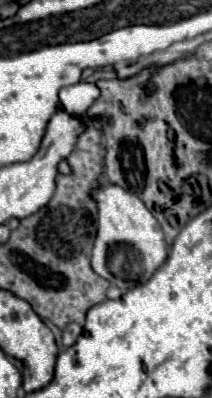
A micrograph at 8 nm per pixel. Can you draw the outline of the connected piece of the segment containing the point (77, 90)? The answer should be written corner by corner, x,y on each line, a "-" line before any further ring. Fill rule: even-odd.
78,82
60,90
60,104
68,114
82,116
96,102
98,96
100,96
100,90
96,84

